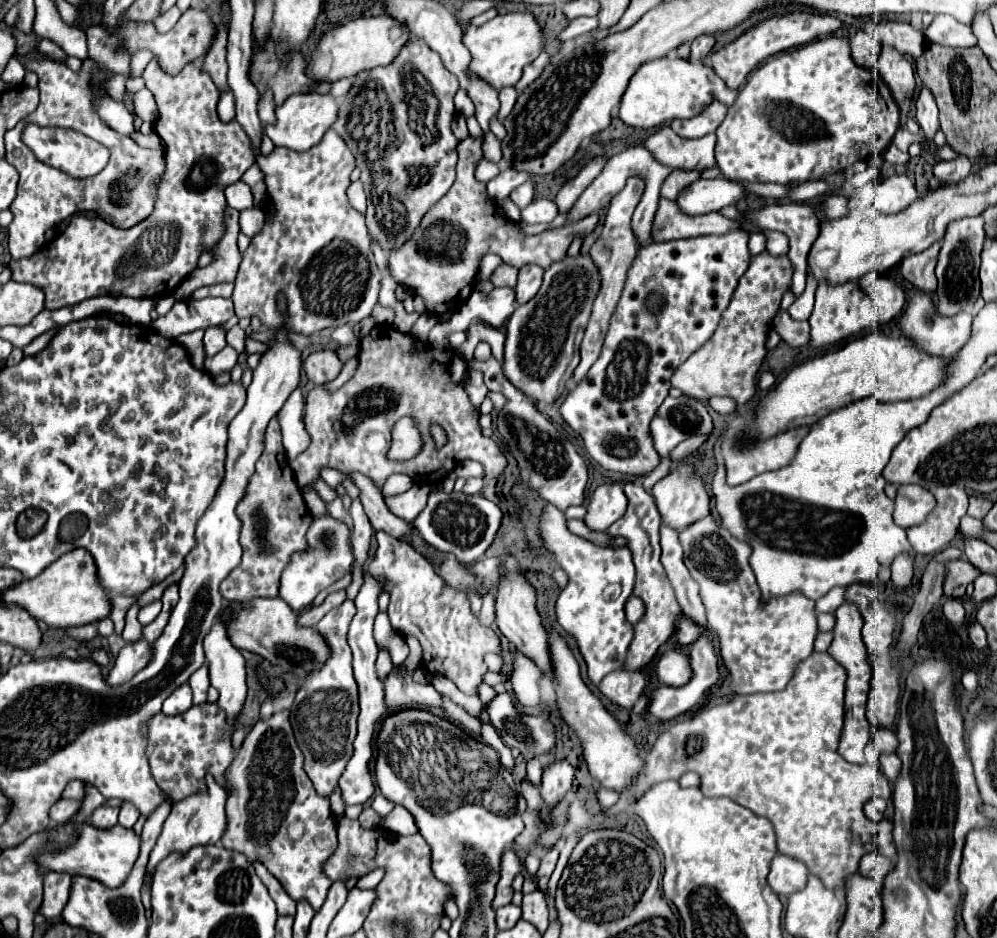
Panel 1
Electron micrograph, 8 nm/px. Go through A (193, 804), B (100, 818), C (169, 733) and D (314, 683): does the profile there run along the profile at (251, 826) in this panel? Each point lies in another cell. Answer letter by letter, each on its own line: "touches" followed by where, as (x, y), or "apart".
A: touches (225, 820)
B: apart
C: touches (227, 776)
D: touches (303, 760)

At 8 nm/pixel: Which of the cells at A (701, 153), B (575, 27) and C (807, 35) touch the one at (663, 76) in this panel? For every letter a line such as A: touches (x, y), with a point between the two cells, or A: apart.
A: touches (659, 126)
B: apart
C: touches (718, 75)

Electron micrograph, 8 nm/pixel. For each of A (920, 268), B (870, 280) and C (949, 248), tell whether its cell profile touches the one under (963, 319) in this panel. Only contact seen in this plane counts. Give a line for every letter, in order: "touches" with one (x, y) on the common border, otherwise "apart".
A: touches (923, 293)
B: touches (904, 309)
C: touches (947, 316)

